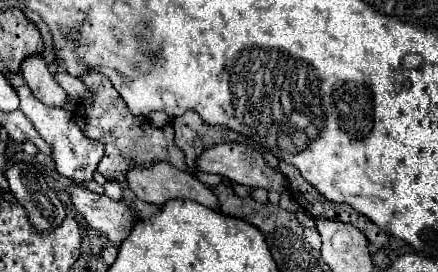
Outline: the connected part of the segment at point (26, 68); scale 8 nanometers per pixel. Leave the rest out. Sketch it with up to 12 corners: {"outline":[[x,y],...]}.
{"outline":[[29,56],[21,74],[33,94],[49,106],[65,104],[67,92],[43,56]]}

